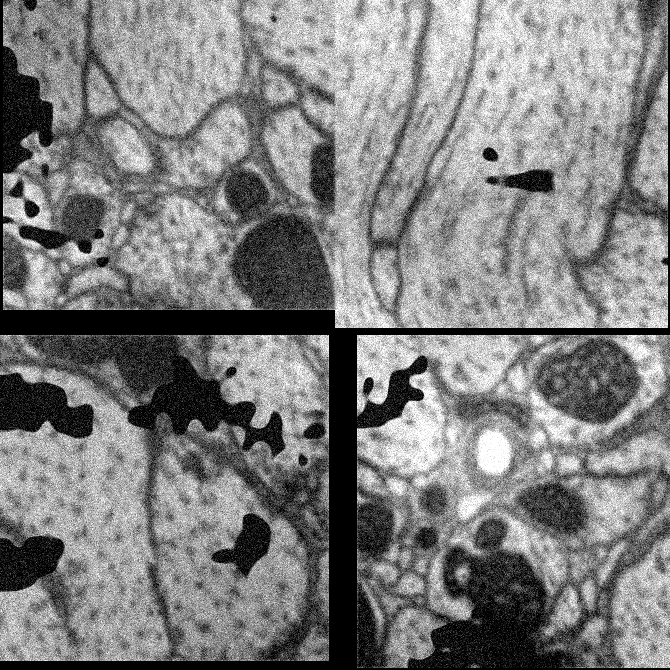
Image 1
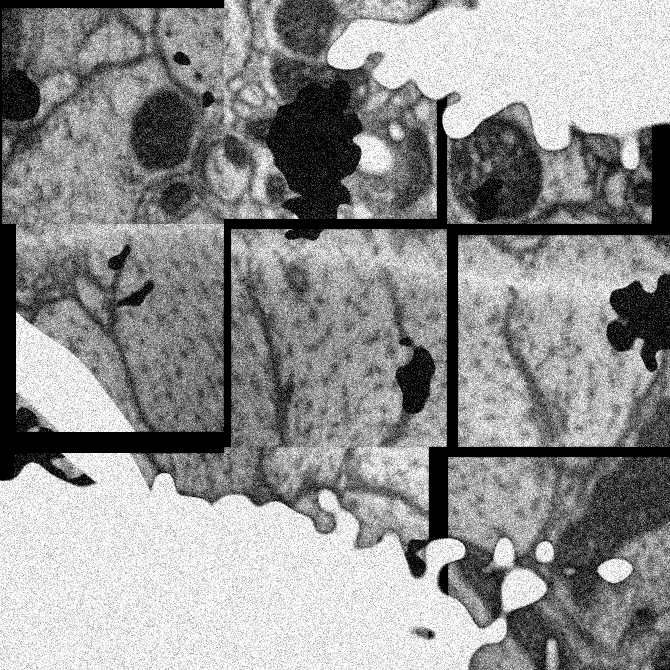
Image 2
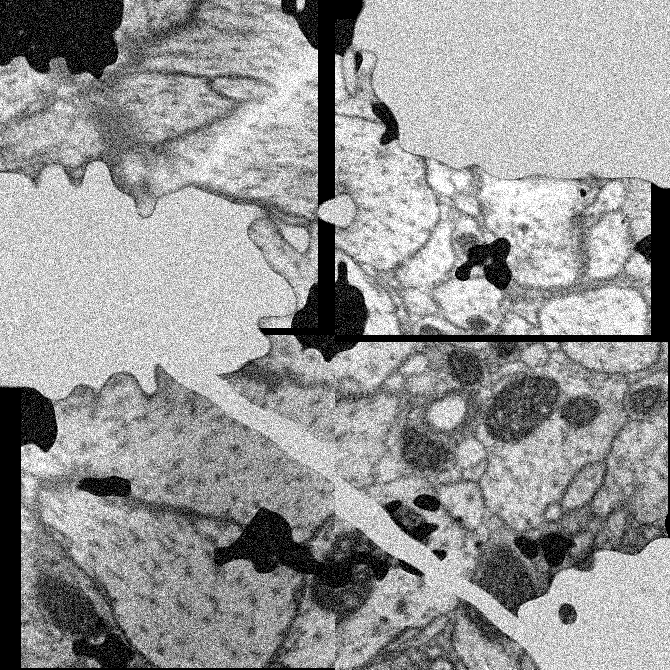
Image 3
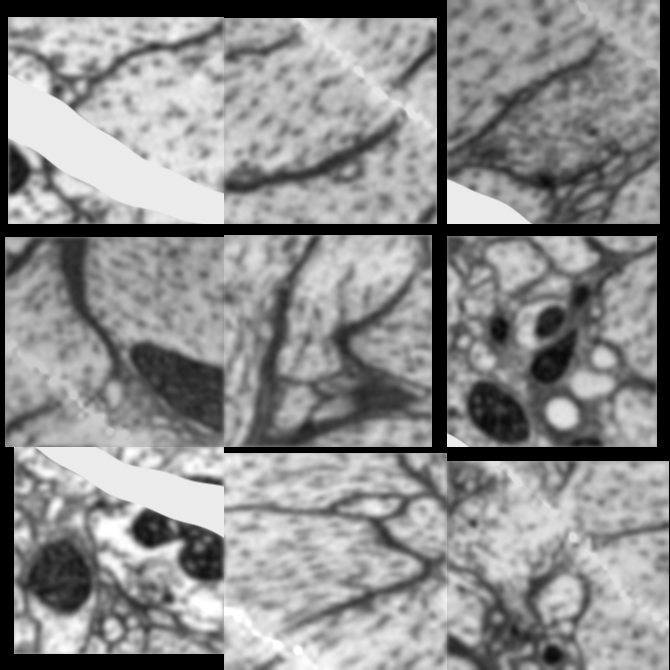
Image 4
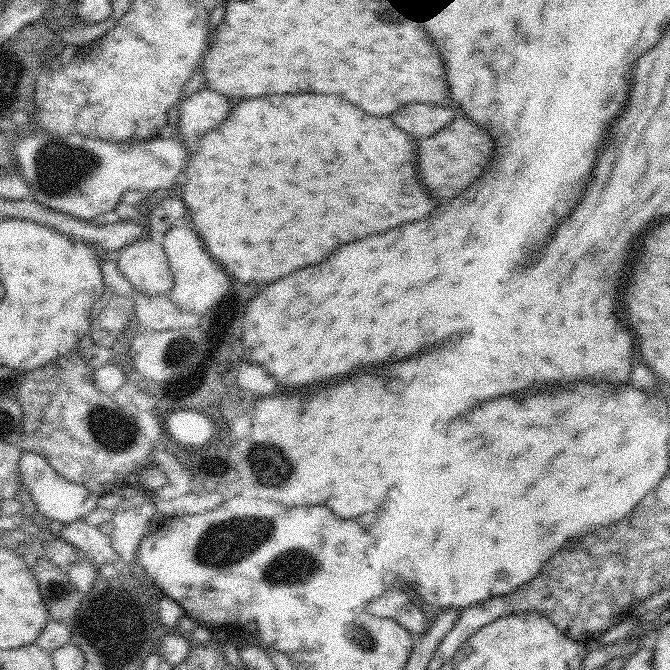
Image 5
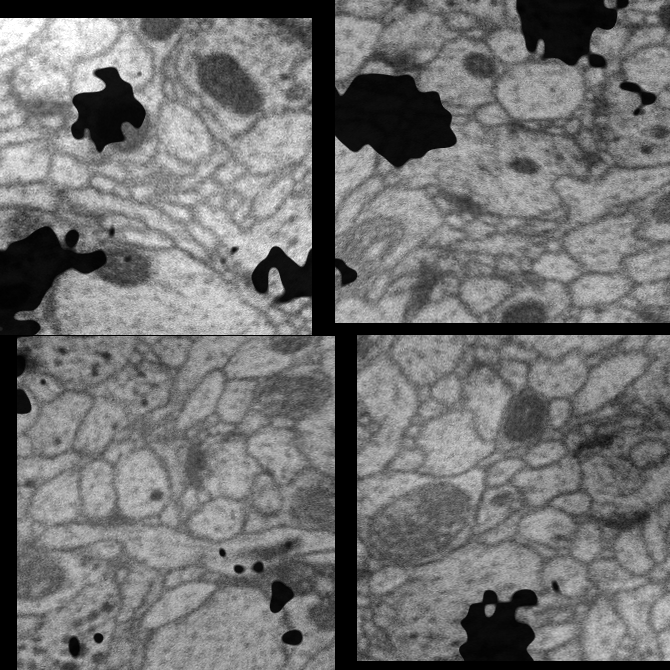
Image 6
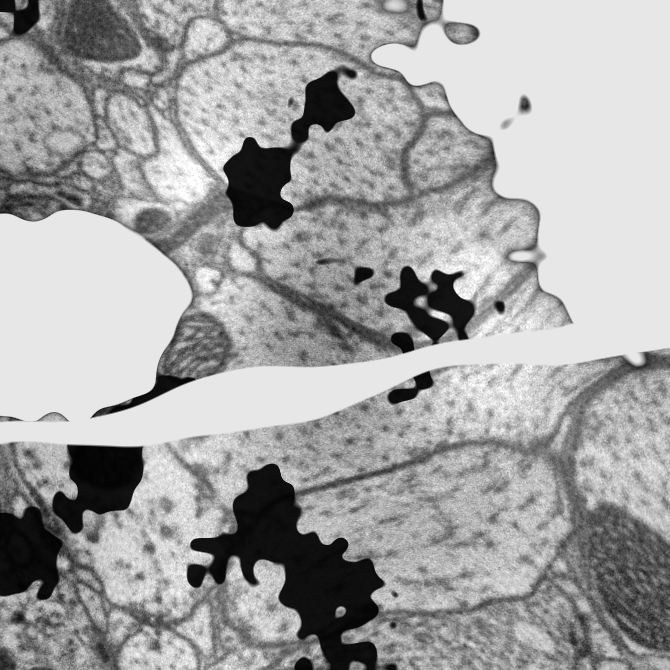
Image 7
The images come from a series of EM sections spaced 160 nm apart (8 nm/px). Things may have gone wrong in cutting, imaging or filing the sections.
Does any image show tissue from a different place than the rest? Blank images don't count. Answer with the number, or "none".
6

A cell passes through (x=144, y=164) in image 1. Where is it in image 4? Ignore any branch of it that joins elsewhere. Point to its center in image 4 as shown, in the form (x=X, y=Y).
(x=563, y=595)

